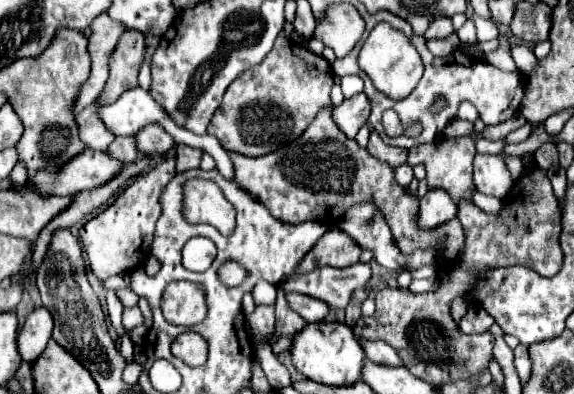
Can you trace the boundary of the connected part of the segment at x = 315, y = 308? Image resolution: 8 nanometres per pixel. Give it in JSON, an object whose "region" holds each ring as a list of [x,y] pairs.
{"region":[[[286,294],[286,302],[306,322],[320,322],[330,312],[328,306],[324,306],[324,302],[316,302],[316,298],[304,298],[302,294]]]}

